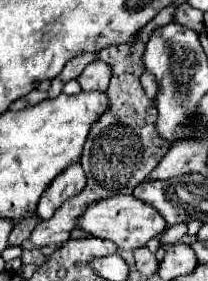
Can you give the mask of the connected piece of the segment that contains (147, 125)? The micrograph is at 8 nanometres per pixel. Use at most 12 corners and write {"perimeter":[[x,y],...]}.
{"perimeter":[[144,44],[96,52],[112,68],[92,124],[86,188],[28,240],[64,244],[90,202],[132,194],[172,146],[140,86]]}

